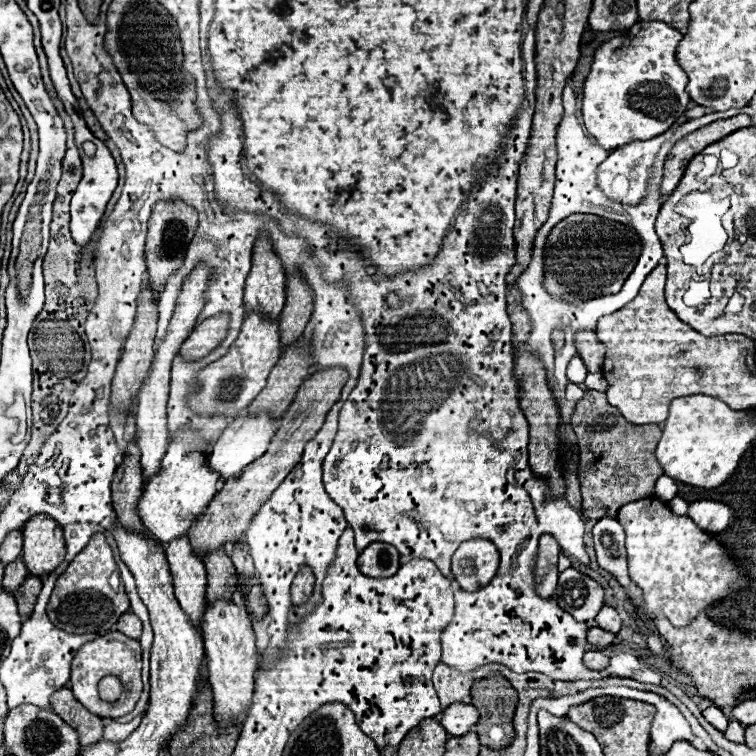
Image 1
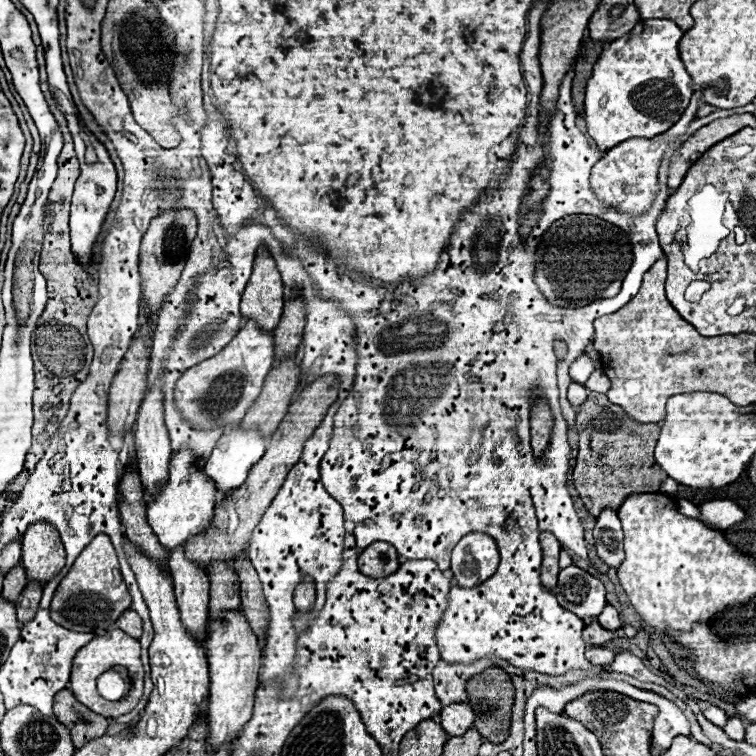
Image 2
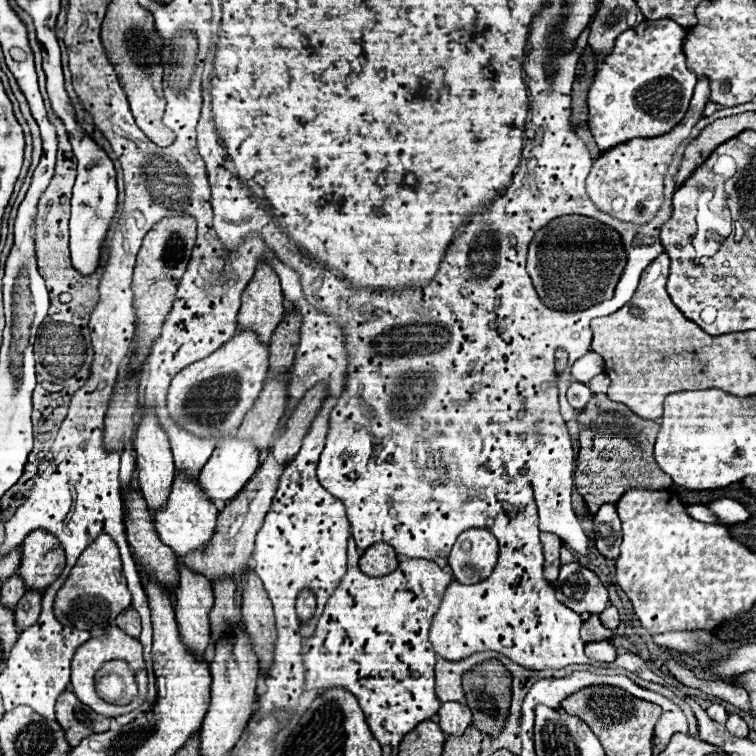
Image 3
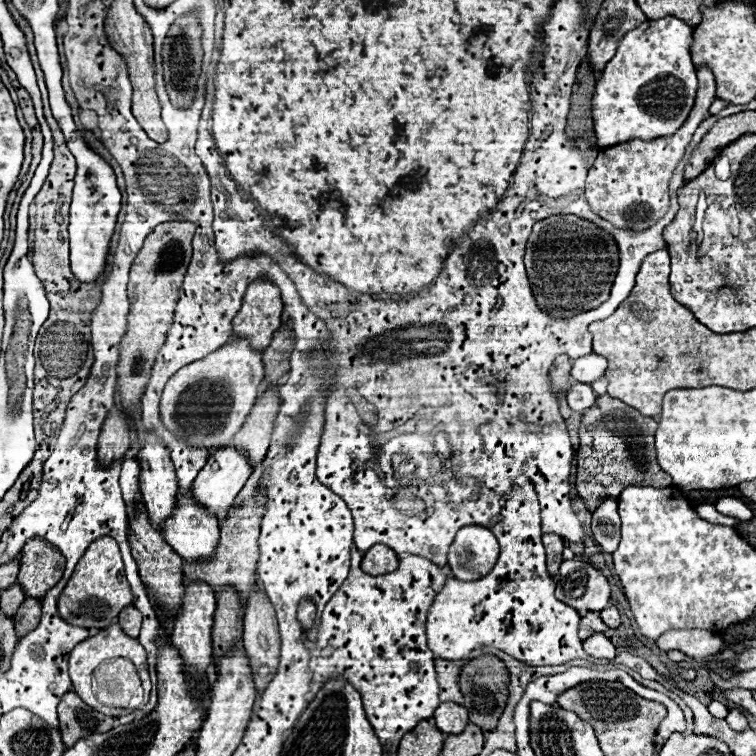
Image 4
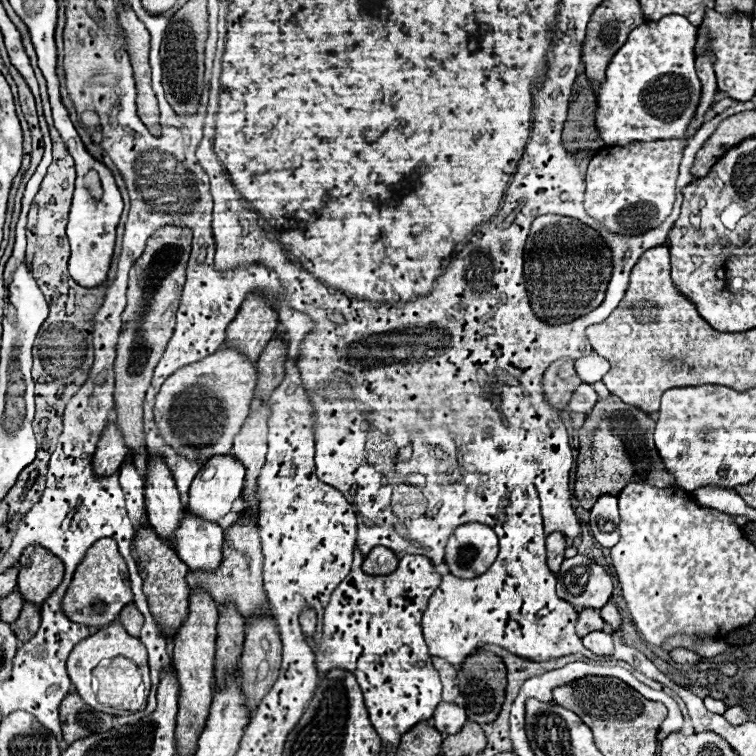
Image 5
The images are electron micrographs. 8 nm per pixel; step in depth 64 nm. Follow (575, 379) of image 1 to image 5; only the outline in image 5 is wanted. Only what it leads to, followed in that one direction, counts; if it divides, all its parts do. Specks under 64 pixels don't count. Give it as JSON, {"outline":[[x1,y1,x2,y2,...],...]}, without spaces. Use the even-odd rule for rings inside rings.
{"outline":[[590,354,590,356,584,356,584,358,578,358,578,360,576,360,576,374,578,374,580,380,586,382,586,384,600,382,602,376,604,376,608,370,610,370,608,360,600,358,598,354]]}

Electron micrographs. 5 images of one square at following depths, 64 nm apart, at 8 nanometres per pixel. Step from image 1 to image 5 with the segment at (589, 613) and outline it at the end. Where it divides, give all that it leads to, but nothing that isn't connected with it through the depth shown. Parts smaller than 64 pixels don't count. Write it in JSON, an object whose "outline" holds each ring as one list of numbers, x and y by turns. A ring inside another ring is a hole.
{"outline":[[578,554,562,562,556,584,556,594,576,608,592,606,602,608,612,596,612,578,610,574,596,564,592,558]]}

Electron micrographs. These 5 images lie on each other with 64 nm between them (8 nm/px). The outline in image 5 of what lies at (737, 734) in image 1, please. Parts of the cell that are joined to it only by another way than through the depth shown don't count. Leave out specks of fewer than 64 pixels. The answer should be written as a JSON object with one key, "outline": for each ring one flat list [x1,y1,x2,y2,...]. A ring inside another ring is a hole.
{"outline":[[730,706,726,712,724,712,724,718,728,720,728,722,732,722,732,724,740,724,740,722,746,722,748,720,748,712,746,712,746,708,744,706]]}

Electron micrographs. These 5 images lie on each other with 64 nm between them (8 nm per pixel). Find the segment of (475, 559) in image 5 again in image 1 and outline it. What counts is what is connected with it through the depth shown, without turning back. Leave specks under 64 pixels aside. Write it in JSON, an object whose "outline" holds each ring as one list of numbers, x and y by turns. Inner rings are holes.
{"outline":[[472,538,458,546,452,556,452,574,462,590,478,590,486,586,498,570,500,554,486,538]]}

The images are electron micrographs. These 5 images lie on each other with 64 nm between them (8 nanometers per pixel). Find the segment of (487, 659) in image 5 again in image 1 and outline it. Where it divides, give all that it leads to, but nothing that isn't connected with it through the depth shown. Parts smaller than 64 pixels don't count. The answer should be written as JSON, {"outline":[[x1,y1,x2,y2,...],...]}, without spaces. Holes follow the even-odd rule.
{"outline":[[492,674,492,676,482,678,476,684,472,684,470,696,472,696,472,706,480,712,480,720,476,722,476,732,480,736,480,744,490,746,494,750,506,748,514,740,512,718,514,718,514,710,516,710,516,702,518,702,518,696,516,696,516,690,512,688,512,684,504,676]]}

